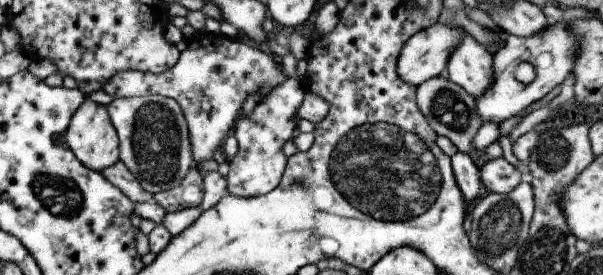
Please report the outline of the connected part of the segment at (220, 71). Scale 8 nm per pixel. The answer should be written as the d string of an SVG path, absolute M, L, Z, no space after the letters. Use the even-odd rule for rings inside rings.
M202 31L189 39L187 48L180 52L178 62L166 72L149 73L126 71L115 74L104 86L113 98L162 95L174 99L184 113L191 149L196 165L213 158L214 151L223 146L236 119L241 114L242 103L249 94L260 90L261 101L275 86L291 82L282 72L279 59L264 45L260 48L244 44L240 38L230 39L222 33Z

